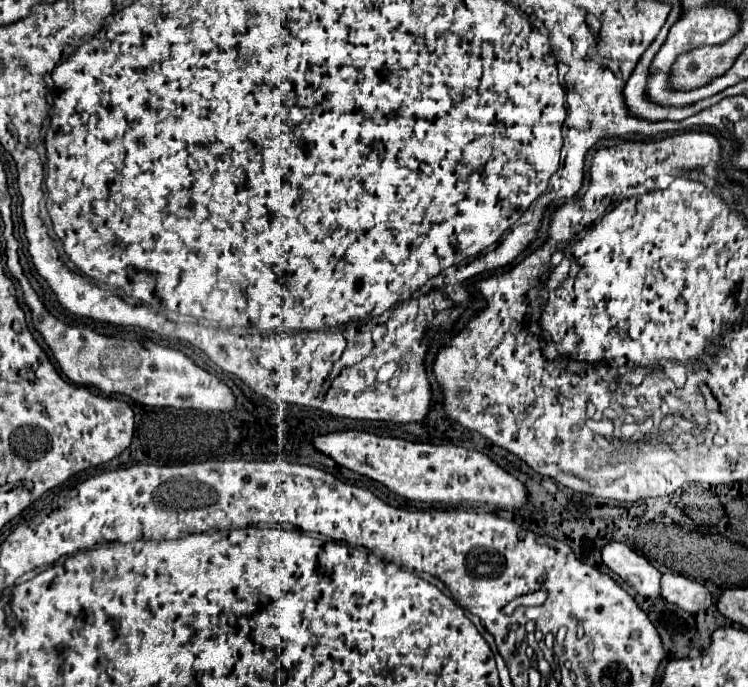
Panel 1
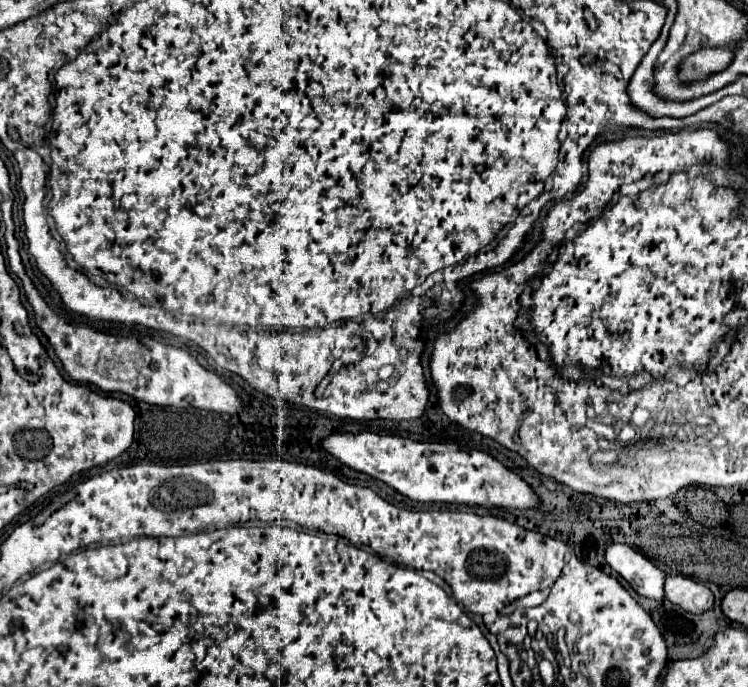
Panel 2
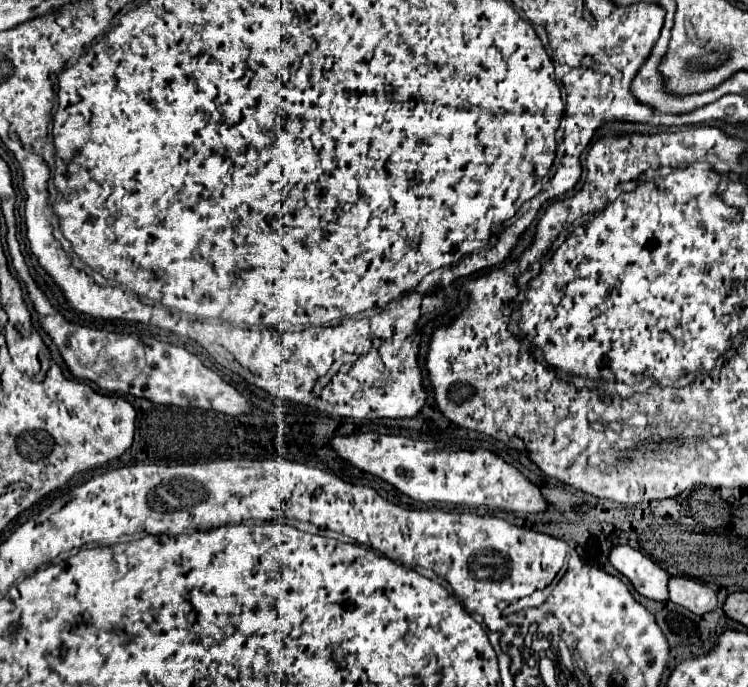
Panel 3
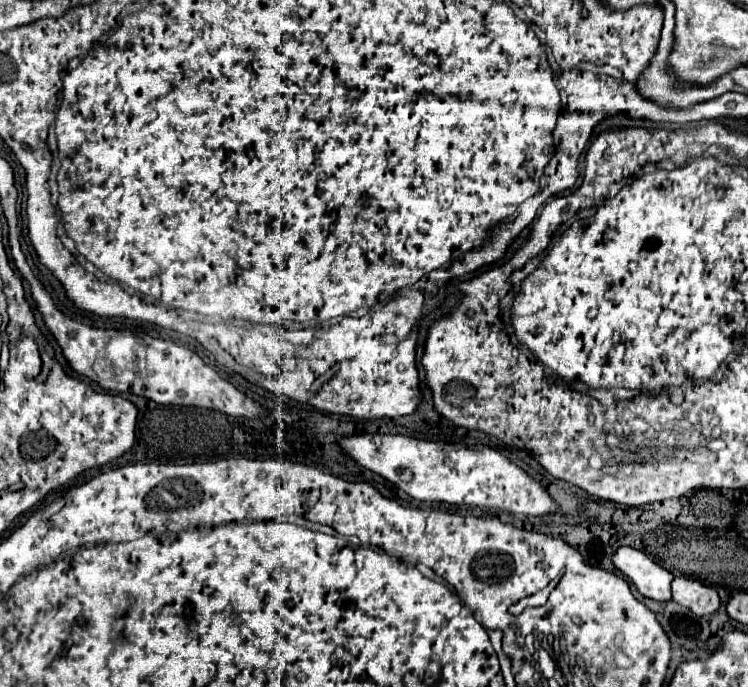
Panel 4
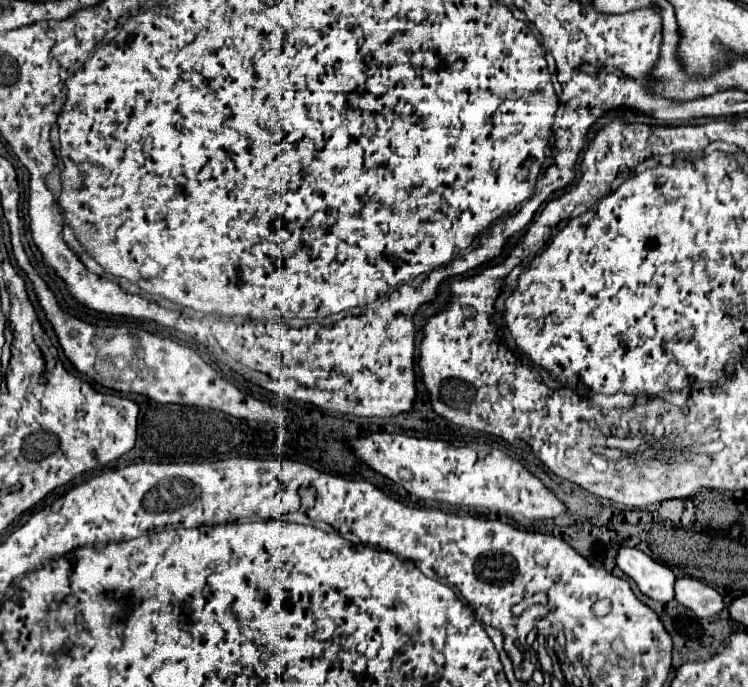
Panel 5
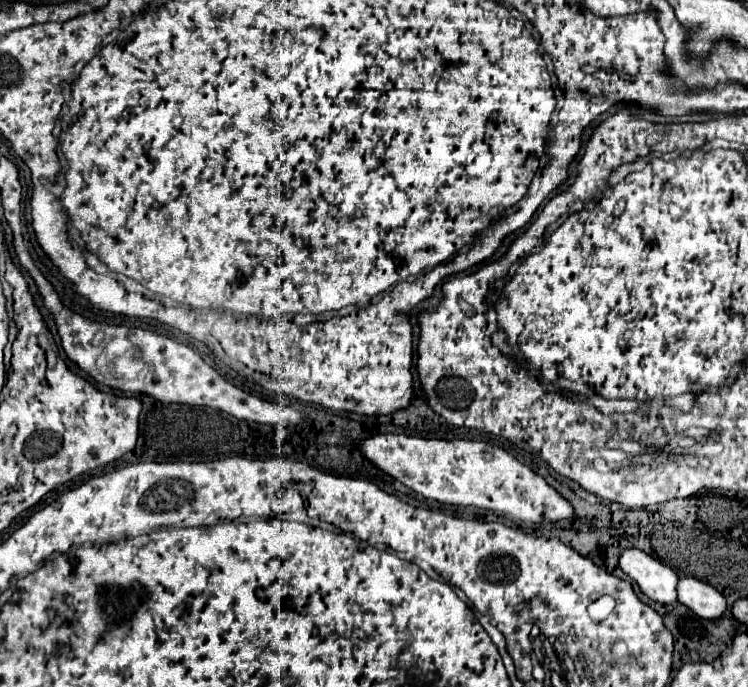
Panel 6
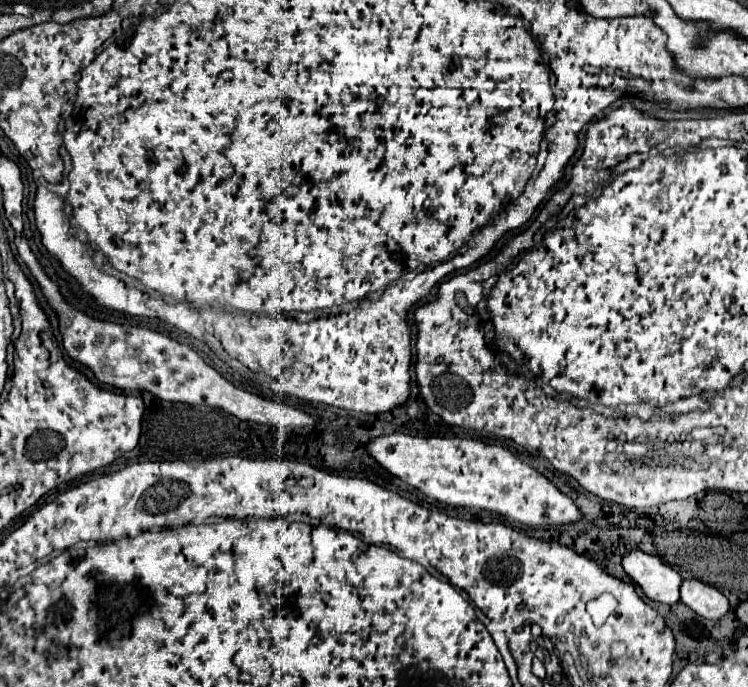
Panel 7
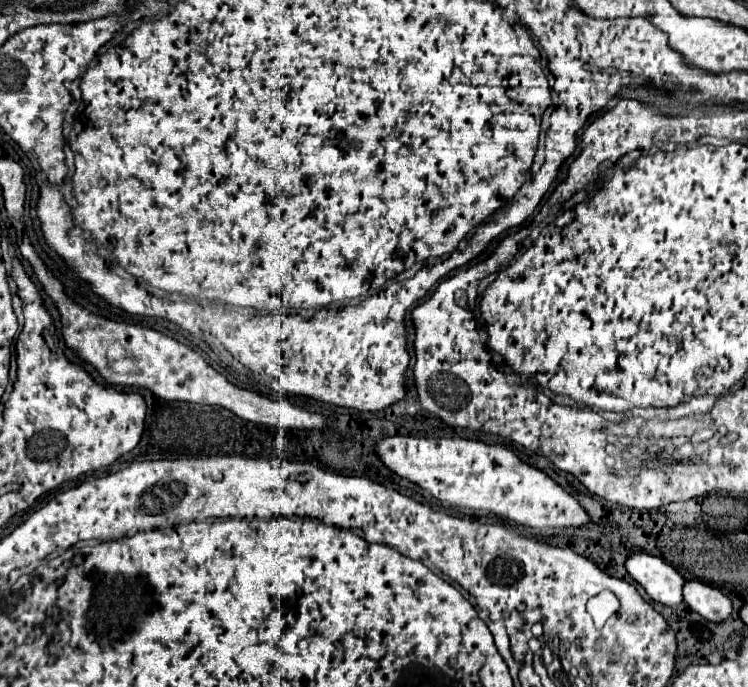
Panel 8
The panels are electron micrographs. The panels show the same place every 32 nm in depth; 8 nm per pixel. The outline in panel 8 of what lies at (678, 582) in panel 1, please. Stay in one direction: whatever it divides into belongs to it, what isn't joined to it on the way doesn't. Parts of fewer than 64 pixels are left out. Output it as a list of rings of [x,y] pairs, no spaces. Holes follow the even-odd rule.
[[[686,580],[682,594],[684,604],[710,622],[722,622],[732,612],[732,602],[728,600],[728,596],[712,584],[700,580]]]

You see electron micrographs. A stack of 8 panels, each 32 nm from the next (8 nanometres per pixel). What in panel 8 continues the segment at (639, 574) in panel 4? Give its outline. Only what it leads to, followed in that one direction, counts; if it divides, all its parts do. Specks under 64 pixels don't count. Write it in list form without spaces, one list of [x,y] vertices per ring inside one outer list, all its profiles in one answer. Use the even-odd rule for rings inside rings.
[[[636,552],[624,562],[626,572],[646,590],[646,594],[660,604],[678,606],[682,604],[684,578],[662,558],[646,552]]]

